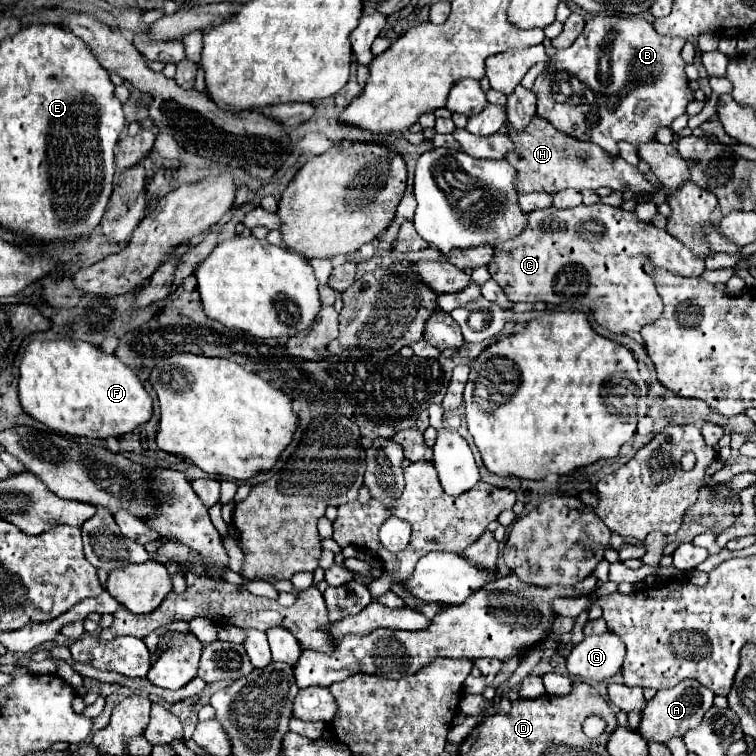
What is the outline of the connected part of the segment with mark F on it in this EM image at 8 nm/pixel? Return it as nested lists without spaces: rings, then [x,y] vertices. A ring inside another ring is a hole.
[[[73,339],[29,343],[19,365],[19,399],[25,413],[53,431],[87,439],[123,437],[153,415],[153,399],[127,365],[95,345]]]

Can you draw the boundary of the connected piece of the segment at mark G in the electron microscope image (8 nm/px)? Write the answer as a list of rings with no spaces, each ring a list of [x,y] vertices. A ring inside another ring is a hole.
[[[587,635],[567,657],[567,671],[573,677],[605,681],[621,669],[623,659],[625,645],[617,635]]]

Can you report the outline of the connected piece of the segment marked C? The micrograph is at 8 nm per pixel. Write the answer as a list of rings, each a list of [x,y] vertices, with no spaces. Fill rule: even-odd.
[[[595,203],[529,213],[529,225],[517,239],[495,245],[489,273],[513,303],[543,301],[569,309],[585,307],[611,333],[631,333],[663,315],[655,283],[645,271],[647,263],[683,277],[699,277],[705,271],[703,259],[697,259],[665,229],[643,223],[635,213],[621,207]]]

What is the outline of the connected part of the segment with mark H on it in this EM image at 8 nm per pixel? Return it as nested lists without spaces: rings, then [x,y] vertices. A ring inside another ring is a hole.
[[[535,115],[523,133],[509,133],[515,151],[509,153],[505,159],[517,169],[517,187],[521,191],[563,191],[563,189],[599,189],[609,187],[611,191],[631,191],[631,193],[657,193],[659,187],[651,185],[637,167],[629,165],[621,157],[609,159],[603,149],[593,143],[581,143],[567,135],[561,135],[551,123],[543,121],[543,117]],[[529,127],[535,127],[531,133]]]

